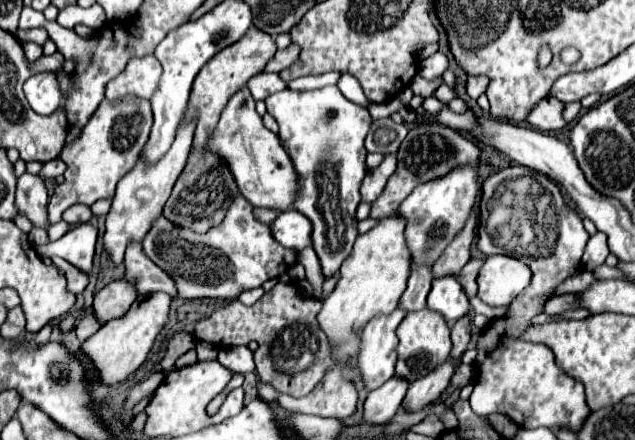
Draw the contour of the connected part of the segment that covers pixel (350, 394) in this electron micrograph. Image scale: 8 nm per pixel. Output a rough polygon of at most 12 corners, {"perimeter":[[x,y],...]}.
{"perimeter":[[339,367],[307,397],[283,395],[287,411],[345,421],[357,407],[357,389]]}

